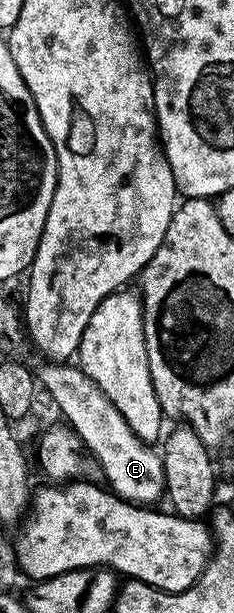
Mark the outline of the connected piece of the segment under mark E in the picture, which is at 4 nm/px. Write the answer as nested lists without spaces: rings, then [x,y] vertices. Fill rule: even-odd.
[[[45,363],[42,369],[36,370],[35,377],[39,382],[40,388],[45,389],[53,396],[55,404],[61,408],[61,413],[66,417],[68,428],[72,429],[78,437],[81,438],[81,444],[86,450],[93,452],[101,469],[105,472],[108,488],[117,496],[122,497],[124,501],[131,501],[134,505],[152,506],[153,501],[162,500],[163,494],[166,492],[164,463],[162,454],[158,452],[152,444],[140,441],[135,435],[135,431],[131,431],[131,427],[127,427],[127,419],[123,419],[123,415],[119,415],[119,411],[115,411],[115,403],[111,403],[111,399],[107,399],[107,395],[103,395],[103,391],[99,391],[99,387],[93,380],[85,374],[76,364],[73,363]]]

